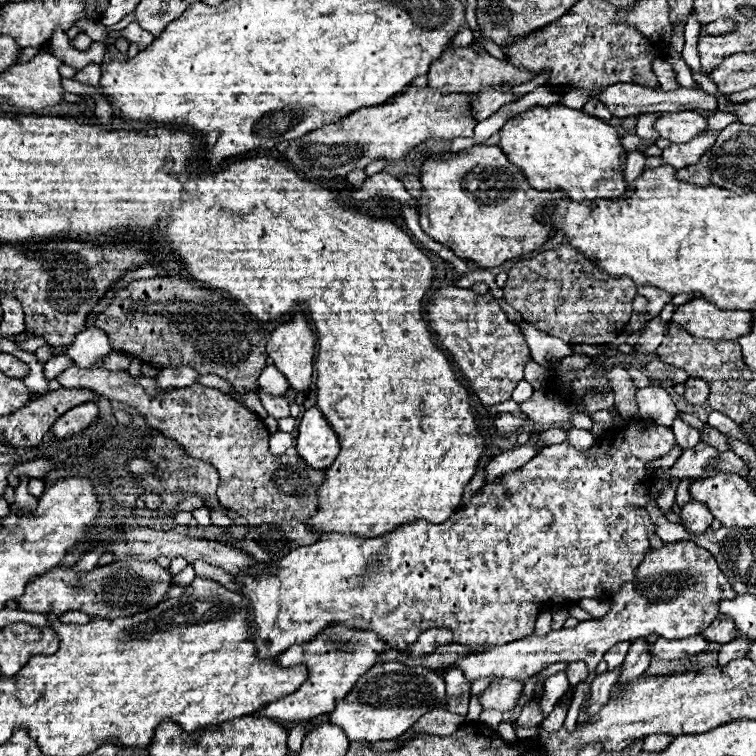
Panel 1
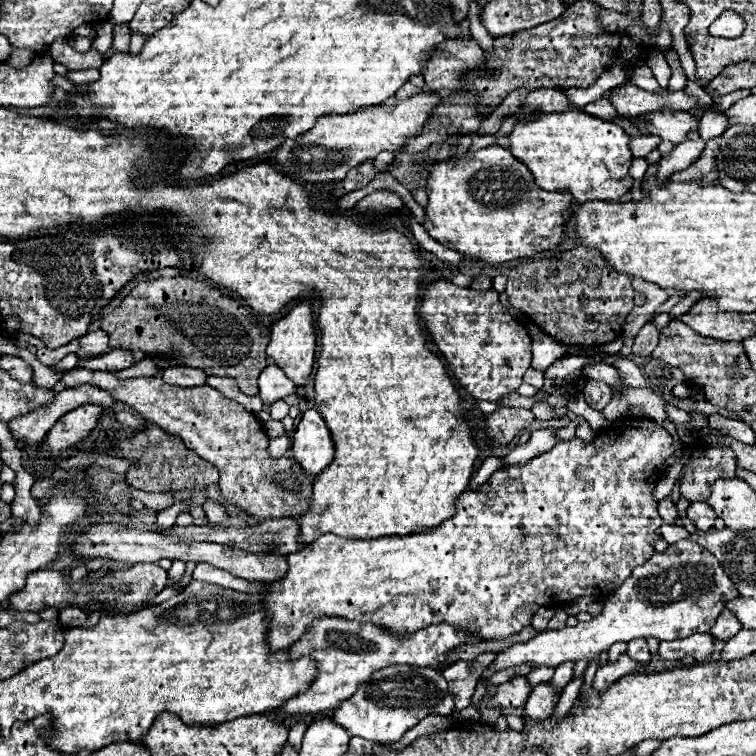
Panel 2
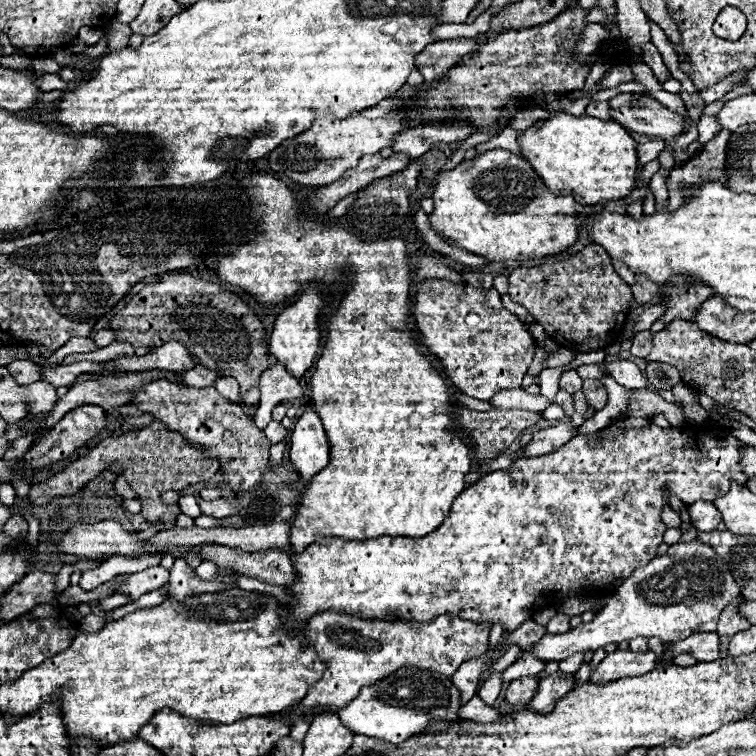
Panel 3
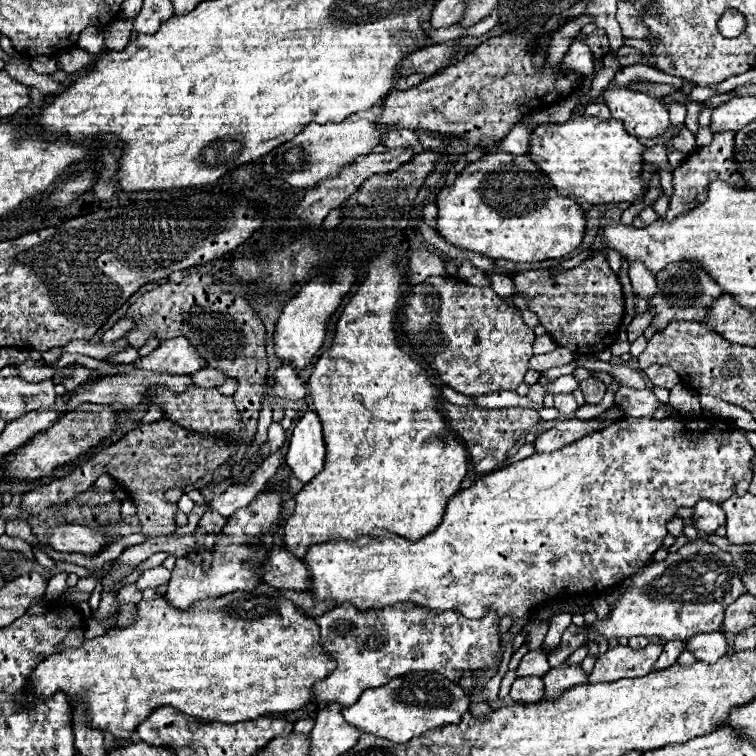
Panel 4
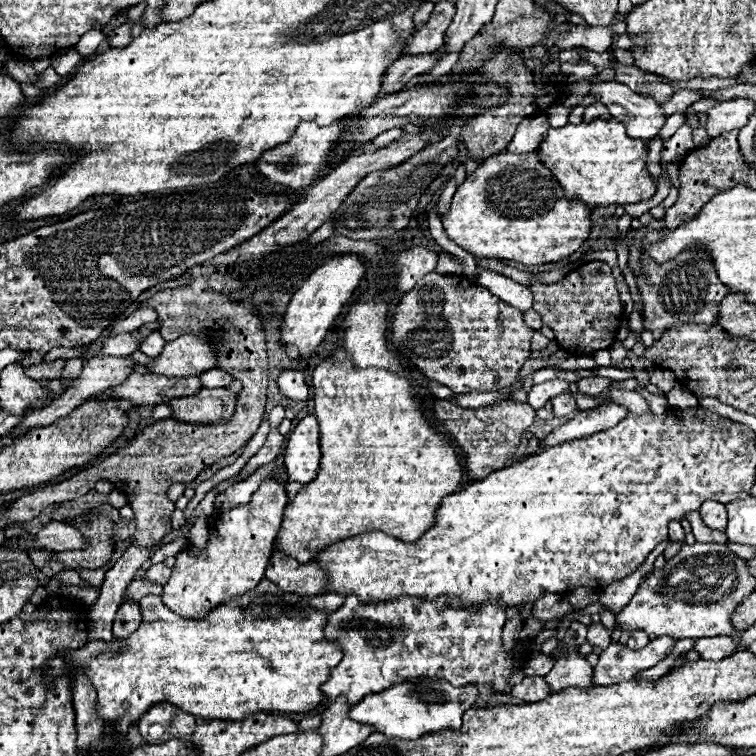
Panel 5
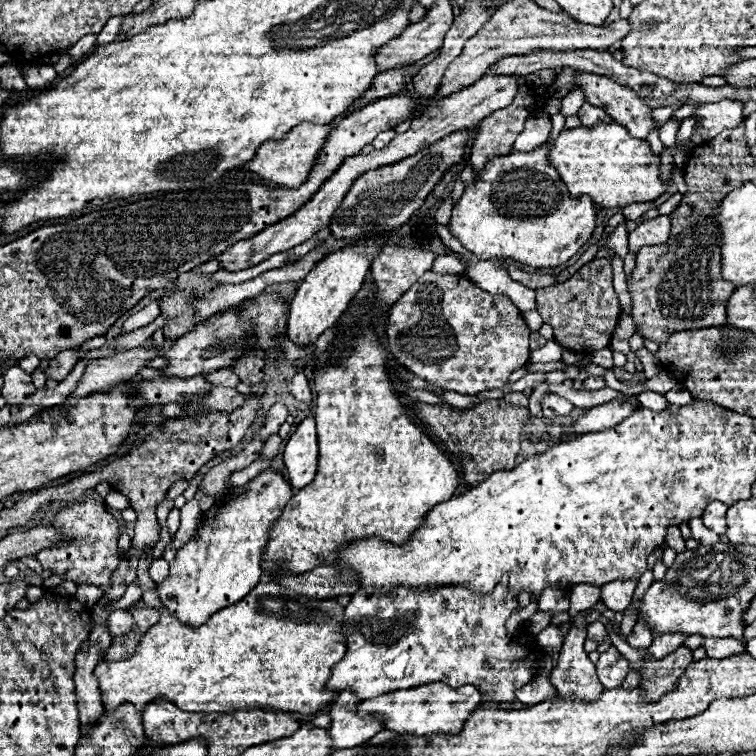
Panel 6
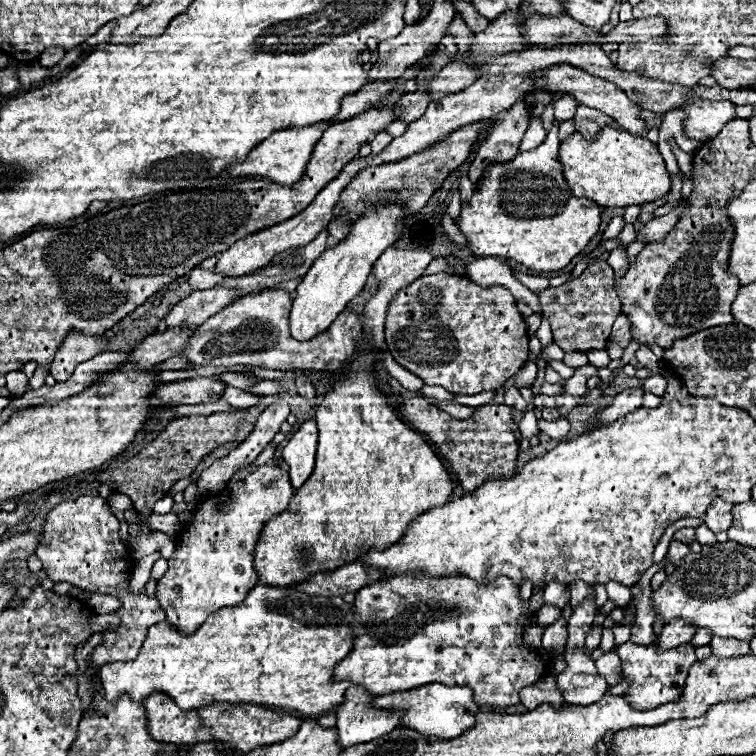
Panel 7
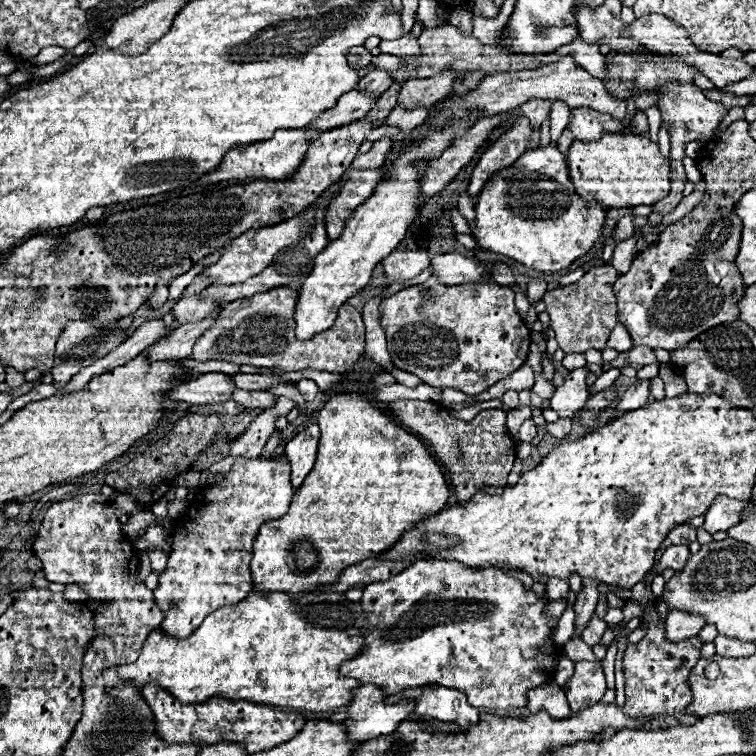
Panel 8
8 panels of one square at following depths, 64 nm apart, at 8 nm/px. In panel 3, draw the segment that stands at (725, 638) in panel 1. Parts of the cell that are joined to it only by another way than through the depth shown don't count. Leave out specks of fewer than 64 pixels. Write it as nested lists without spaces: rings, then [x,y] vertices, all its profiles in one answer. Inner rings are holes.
[[[738,596],[728,608],[724,608],[724,612],[720,614],[720,620],[718,620],[718,634],[720,636],[734,636],[736,632],[740,630],[746,630],[750,628],[748,620],[744,620],[744,616],[740,616],[740,612],[736,612],[736,608],[744,604],[744,598]]]

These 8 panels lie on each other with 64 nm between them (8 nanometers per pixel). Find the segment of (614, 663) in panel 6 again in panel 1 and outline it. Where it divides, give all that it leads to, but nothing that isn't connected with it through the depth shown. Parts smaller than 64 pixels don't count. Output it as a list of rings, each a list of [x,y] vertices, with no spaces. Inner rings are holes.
[[[618,666],[616,670],[606,670],[602,674],[596,674],[596,678],[592,682],[592,698],[588,702],[588,716],[596,714],[608,702],[610,688],[618,682],[620,672],[622,672],[622,666]]]

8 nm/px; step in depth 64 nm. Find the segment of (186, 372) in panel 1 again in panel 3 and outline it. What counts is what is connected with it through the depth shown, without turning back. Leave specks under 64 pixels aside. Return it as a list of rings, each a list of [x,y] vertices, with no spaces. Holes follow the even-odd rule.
[[[192,368],[188,372],[180,372],[178,374],[182,384],[186,386],[192,386],[192,388],[208,388],[208,386],[214,386],[214,382],[220,378],[216,376],[216,372],[210,372],[208,368]]]

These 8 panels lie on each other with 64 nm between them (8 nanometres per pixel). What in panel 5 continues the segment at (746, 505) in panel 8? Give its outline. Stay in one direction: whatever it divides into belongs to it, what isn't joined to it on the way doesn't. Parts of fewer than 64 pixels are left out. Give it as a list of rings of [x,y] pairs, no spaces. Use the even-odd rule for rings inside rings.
[[[706,500],[700,508],[700,516],[708,528],[726,532],[726,508],[724,508],[724,504],[714,502],[714,500]]]

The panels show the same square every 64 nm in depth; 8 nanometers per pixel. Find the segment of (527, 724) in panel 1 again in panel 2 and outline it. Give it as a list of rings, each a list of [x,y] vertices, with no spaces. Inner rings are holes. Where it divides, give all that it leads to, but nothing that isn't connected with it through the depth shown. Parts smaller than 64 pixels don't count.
[[[542,682],[538,684],[532,694],[528,696],[528,702],[524,706],[524,718],[530,720],[546,720],[550,718],[560,700],[560,690],[556,690],[550,682]]]

